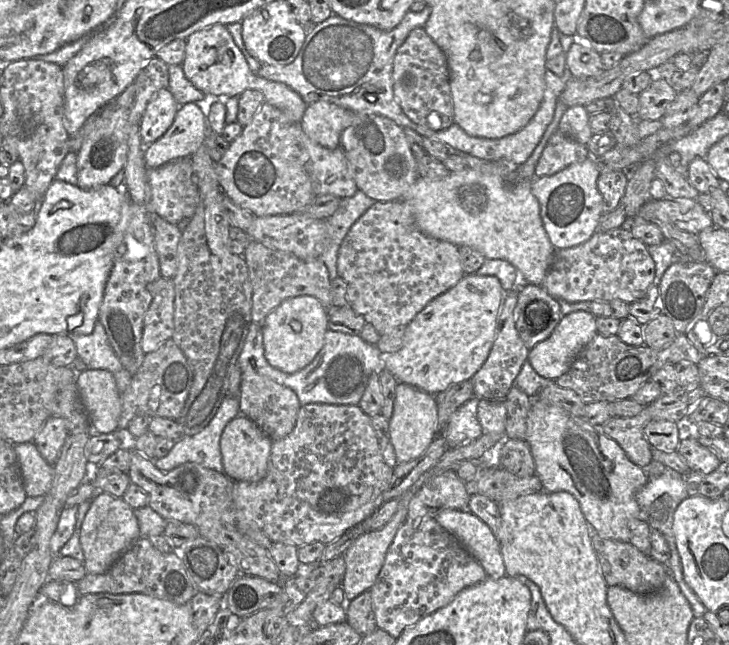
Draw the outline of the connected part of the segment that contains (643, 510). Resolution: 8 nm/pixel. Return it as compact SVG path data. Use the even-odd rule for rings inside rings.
M667 468L660 476L649 478L647 483L636 493L636 501L639 506L639 516L651 529L658 530L667 541L670 548L670 557L666 564L667 570L679 586L681 592L688 600L694 617L703 617L707 609L699 600L692 589L689 589L682 580L682 565L676 548L675 538L672 532L673 516L676 508L682 500L688 497L685 483L685 475Z

